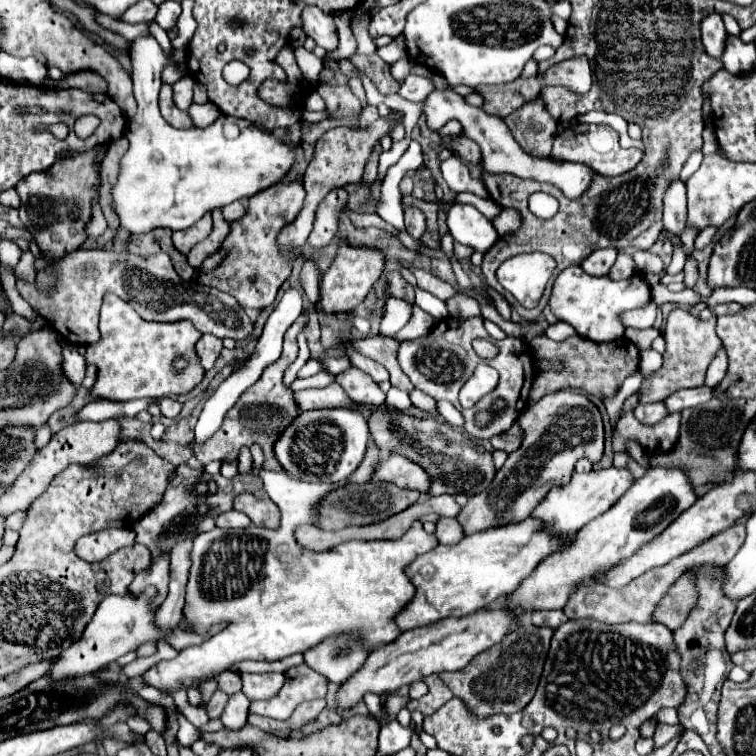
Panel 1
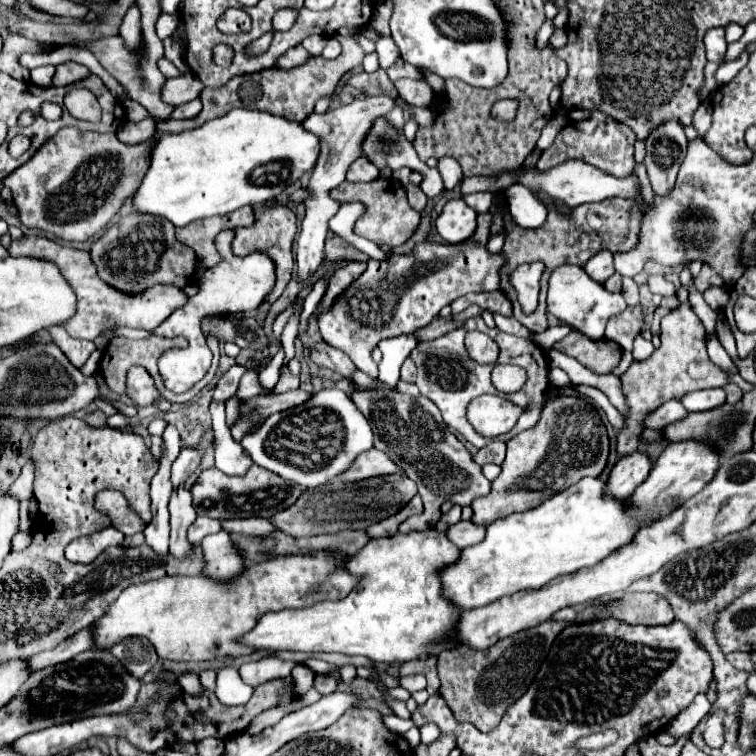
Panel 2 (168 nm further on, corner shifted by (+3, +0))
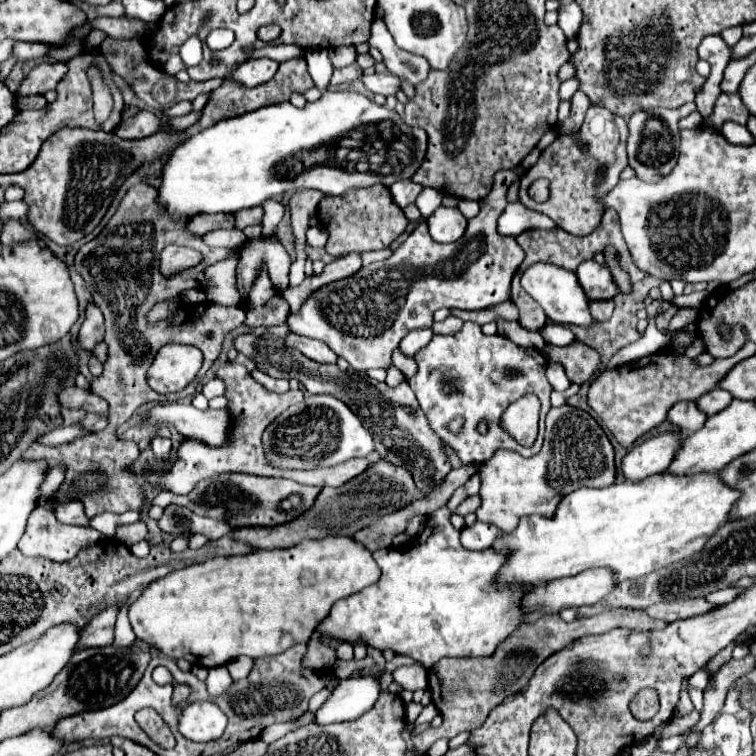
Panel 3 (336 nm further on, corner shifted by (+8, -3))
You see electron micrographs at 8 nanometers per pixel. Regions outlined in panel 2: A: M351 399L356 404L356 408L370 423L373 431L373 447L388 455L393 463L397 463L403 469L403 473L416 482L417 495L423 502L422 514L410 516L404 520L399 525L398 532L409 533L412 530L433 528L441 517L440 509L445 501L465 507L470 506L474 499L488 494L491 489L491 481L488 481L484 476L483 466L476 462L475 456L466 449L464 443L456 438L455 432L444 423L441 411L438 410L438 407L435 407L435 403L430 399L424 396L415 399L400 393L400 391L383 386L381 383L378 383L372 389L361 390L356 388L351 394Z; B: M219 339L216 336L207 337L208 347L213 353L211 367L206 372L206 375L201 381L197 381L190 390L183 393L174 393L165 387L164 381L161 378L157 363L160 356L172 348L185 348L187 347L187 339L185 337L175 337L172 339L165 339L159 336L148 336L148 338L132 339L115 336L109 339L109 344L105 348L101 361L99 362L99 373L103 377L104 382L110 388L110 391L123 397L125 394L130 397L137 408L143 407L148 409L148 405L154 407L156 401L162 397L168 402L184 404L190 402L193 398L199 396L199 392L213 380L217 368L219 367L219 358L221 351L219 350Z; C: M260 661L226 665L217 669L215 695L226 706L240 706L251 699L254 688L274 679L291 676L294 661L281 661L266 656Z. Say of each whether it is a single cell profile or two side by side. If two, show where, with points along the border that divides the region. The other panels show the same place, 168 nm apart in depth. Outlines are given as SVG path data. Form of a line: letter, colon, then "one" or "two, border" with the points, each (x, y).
A: one
B: two, border (126, 393), (126, 372), (134, 364), (139, 364), (153, 379), (161, 396)
C: two, border (236, 665), (239, 676), (253, 688)

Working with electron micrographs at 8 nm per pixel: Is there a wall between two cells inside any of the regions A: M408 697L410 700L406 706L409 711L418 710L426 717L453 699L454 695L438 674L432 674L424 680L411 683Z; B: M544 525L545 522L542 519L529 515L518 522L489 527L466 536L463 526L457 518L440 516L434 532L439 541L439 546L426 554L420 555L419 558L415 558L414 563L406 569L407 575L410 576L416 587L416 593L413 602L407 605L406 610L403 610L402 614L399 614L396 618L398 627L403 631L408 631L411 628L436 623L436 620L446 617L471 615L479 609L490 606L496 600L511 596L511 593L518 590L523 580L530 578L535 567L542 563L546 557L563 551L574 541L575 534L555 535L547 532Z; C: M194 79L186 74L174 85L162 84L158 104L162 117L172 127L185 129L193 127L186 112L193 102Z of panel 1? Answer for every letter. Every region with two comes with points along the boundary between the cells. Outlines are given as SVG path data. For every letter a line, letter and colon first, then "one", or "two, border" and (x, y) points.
A: two, border (424, 680), (427, 686), (426, 693), (418, 699), (410, 700)
B: two, border (466, 536), (454, 544), (439, 544)
C: two, border (172, 85), (172, 100), (180, 110), (185, 112)

